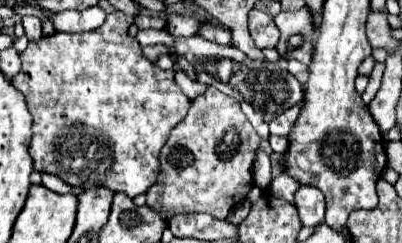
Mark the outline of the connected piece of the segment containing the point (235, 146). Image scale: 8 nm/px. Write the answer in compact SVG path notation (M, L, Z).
M209 87L205 95L191 101L187 117L171 131L165 147L161 149L159 161L161 171L157 183L147 191L147 207L157 211L161 219L169 221L177 213L209 213L215 219L225 219L227 213L241 203L253 187L253 159L259 147L259 135L241 111L239 101L223 95L215 87Z

